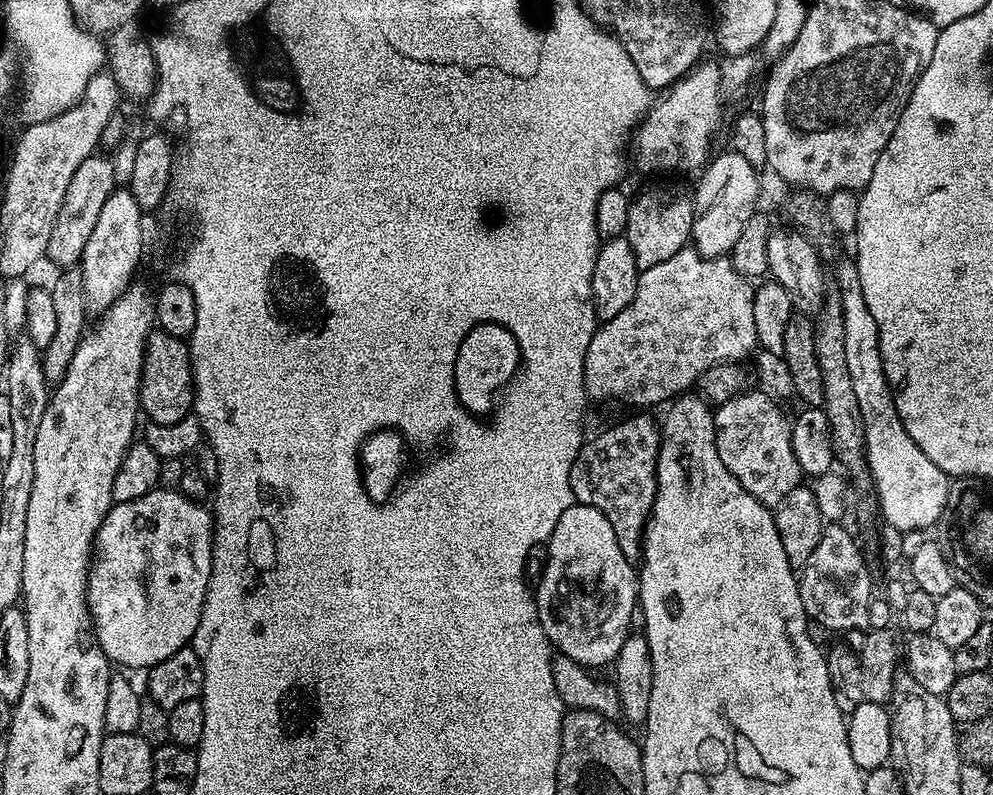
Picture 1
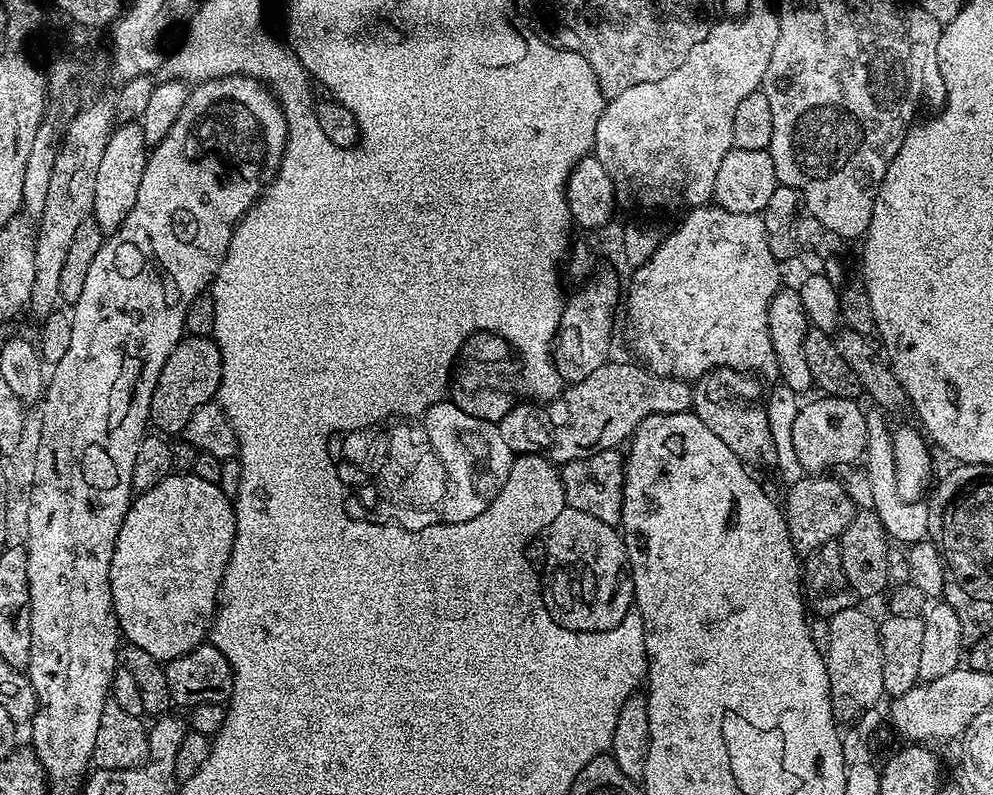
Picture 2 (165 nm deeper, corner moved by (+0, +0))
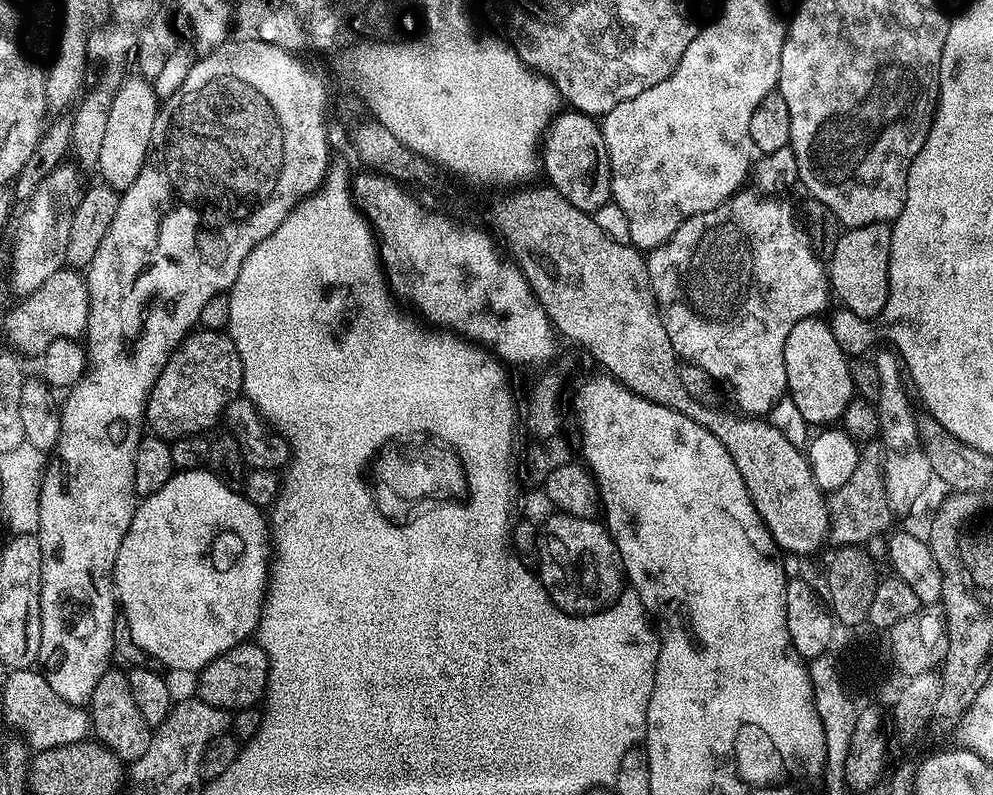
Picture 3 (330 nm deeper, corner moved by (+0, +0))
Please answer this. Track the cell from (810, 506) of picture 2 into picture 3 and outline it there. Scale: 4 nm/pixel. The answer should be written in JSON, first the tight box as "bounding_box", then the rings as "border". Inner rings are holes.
{"bounding_box":[827,442,894,546],"border":[[[868,442],[859,449],[854,474],[836,491],[833,491],[827,497],[827,501],[830,540],[831,543],[834,542],[833,545],[864,546],[867,540],[880,535],[883,537],[893,527],[891,524],[894,509],[888,498],[884,481],[884,454],[879,443]]]}

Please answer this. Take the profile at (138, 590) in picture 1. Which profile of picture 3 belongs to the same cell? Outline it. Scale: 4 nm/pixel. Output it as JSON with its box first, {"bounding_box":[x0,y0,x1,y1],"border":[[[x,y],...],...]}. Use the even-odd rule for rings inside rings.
{"bounding_box":[110,467,270,673],"border":[[[203,467],[188,471],[177,471],[154,494],[143,497],[137,503],[136,512],[132,515],[130,530],[126,530],[126,538],[122,538],[122,546],[118,546],[116,564],[110,570],[110,579],[114,585],[114,595],[118,601],[119,611],[129,624],[130,634],[145,657],[157,660],[176,672],[199,673],[211,660],[226,654],[234,646],[245,643],[260,625],[260,615],[264,609],[264,594],[268,590],[270,575],[270,520],[258,505],[252,505],[233,485],[225,484],[215,472]]]}

